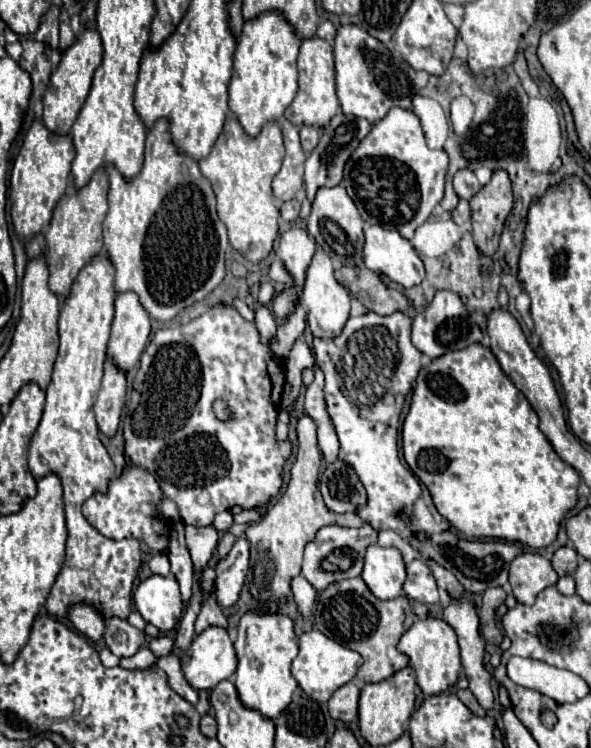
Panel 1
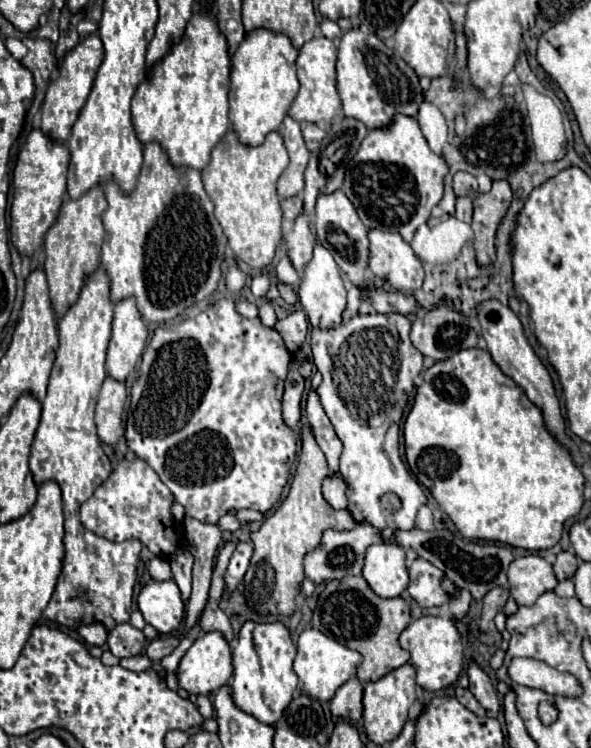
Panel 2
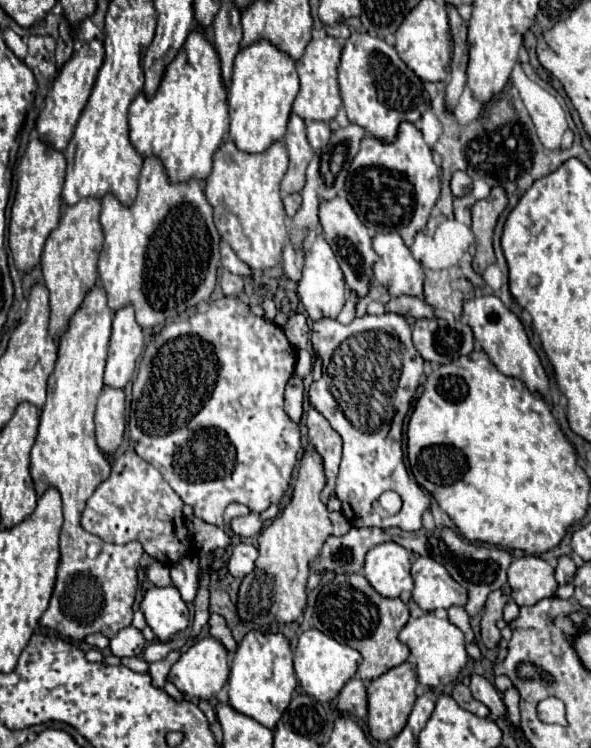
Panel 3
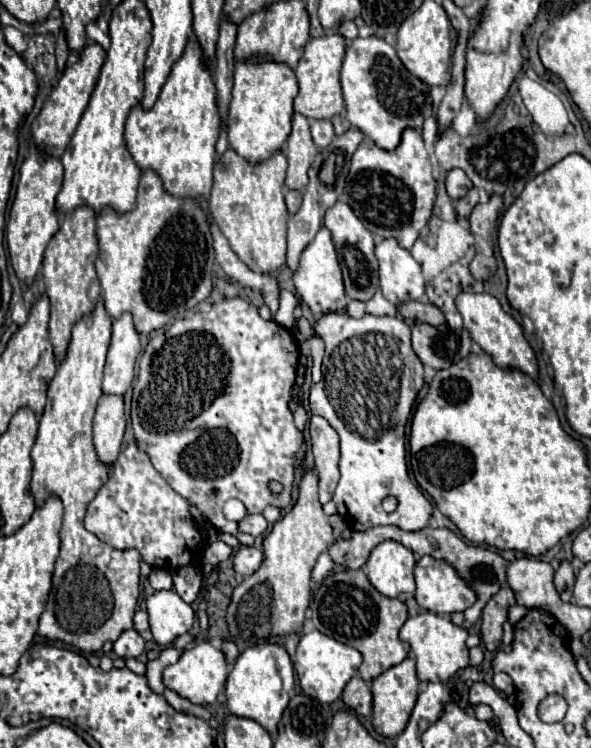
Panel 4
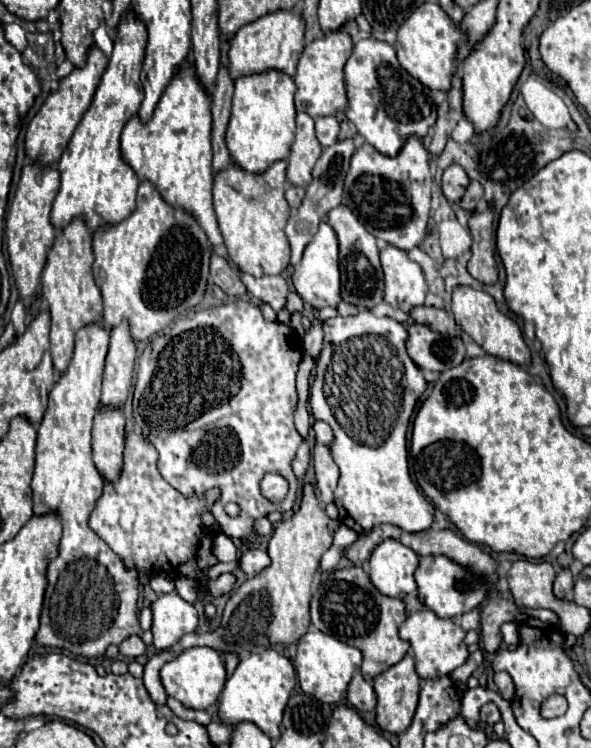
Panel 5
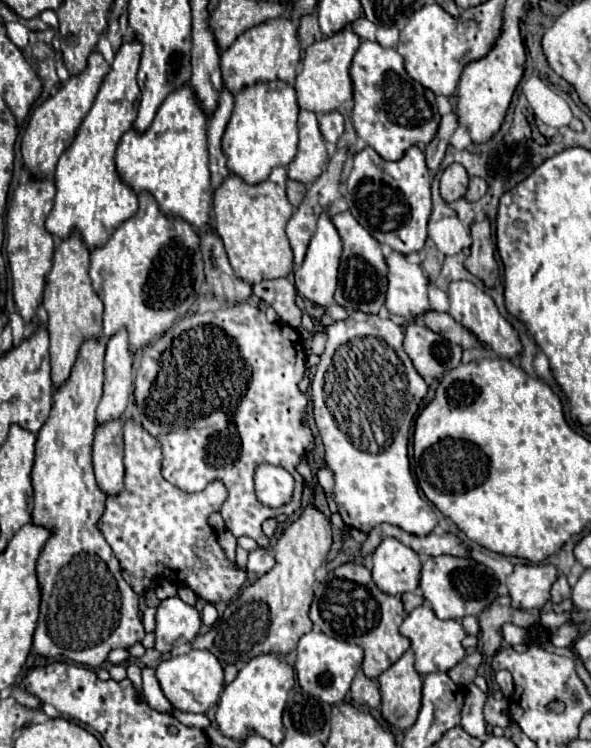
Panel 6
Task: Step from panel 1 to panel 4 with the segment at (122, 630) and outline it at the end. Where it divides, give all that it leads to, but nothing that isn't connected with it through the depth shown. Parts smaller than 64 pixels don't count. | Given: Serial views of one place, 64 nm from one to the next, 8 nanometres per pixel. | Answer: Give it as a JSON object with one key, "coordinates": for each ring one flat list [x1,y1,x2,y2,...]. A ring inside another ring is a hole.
{"coordinates":[[126,630,120,634,120,638,114,642,114,654,120,658,138,658,146,648,144,638,136,630]]}

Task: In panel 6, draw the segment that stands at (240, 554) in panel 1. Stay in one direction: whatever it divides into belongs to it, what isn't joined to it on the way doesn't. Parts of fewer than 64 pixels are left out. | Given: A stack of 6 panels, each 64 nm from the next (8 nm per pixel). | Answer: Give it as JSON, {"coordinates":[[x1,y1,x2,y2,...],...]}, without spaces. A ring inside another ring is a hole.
{"coordinates":[[258,548,258,550,254,550,254,552,248,554,248,564,246,564,248,574,252,574,252,576,262,576,262,574,268,572,272,566,274,566,274,558,268,554,268,550]]}

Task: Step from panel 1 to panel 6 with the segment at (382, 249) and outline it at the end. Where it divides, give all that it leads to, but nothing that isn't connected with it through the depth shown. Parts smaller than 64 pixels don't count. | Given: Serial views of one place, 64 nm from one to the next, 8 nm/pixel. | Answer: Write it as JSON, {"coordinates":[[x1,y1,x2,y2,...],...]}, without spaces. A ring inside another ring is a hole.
{"coordinates":[[400,252,386,256,388,292,386,308,400,316,420,316,428,306,428,278,418,264,410,264]]}

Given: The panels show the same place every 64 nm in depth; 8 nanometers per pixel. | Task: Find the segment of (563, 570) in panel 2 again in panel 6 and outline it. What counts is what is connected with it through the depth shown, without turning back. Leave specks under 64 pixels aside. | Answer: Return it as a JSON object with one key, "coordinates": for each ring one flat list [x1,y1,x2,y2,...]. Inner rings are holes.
{"coordinates":[[562,574,552,586,552,604,566,604,570,598,570,584,568,578]]}

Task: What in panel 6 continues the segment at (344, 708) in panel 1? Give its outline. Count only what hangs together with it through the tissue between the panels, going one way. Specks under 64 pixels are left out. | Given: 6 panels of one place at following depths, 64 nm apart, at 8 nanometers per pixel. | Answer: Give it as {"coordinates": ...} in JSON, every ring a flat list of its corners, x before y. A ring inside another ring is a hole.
{"coordinates":[[356,672,352,686,350,686,350,694,358,706,376,708,380,704,380,690,378,690,376,680,366,678,362,672]]}

